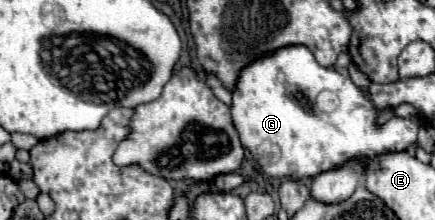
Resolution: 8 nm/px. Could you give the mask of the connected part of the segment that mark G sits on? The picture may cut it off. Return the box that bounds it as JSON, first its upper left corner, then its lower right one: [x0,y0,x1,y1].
[230,46,418,178]

